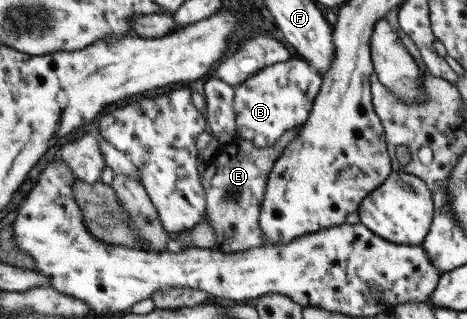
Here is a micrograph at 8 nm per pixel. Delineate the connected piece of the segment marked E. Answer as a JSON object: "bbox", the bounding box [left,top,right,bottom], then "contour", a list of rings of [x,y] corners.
{"bbox":[199,126,299,253],"contour":[[[299,126],[286,130],[270,147],[256,147],[251,142],[236,138],[218,147],[215,155],[206,162],[199,178],[204,188],[206,209],[204,221],[214,229],[215,246],[221,253],[235,253],[263,246],[265,237],[259,227],[259,211],[268,174],[284,147],[293,141]]]}

